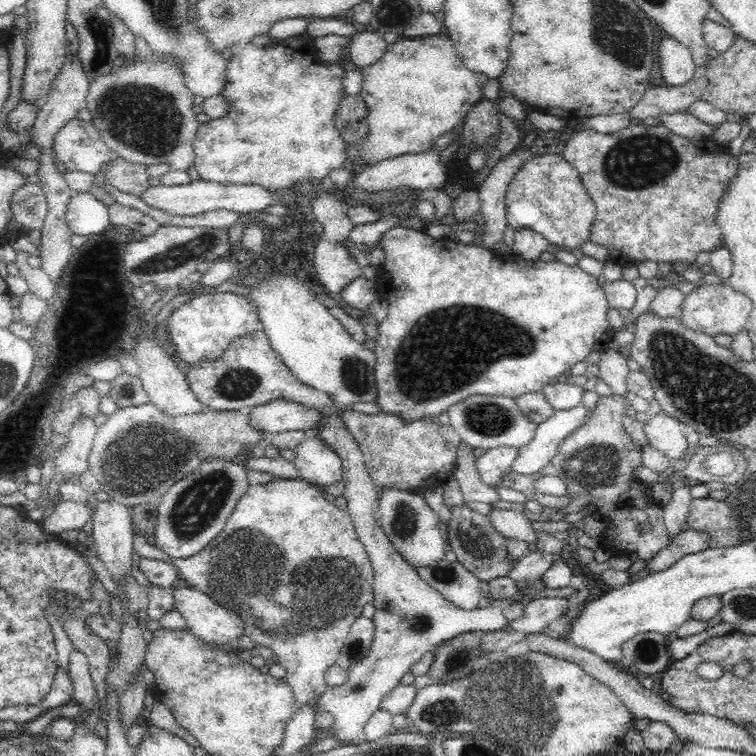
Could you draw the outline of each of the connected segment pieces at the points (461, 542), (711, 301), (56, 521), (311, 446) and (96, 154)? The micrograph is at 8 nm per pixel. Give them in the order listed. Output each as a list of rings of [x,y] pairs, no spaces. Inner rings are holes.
[[[464,503],[449,508],[452,518],[447,524],[447,540],[449,541],[447,546],[455,552],[457,561],[472,571],[472,574],[475,574],[481,581],[502,578],[510,573],[516,560],[510,557],[507,550],[507,539],[495,530],[489,516],[473,511]]]
[[[728,282],[725,285],[702,285],[695,291],[688,293],[680,302],[677,312],[677,320],[686,329],[692,329],[699,333],[714,337],[718,334],[736,336],[736,333],[745,328],[750,316],[753,304],[743,291],[735,290]]]
[[[58,499],[53,513],[43,521],[41,528],[44,532],[58,537],[61,532],[83,528],[92,516],[87,503]]]
[[[314,431],[309,433],[306,438],[295,448],[296,461],[295,466],[298,470],[299,476],[302,481],[306,481],[315,485],[318,488],[324,488],[334,482],[343,480],[343,460],[340,459],[336,450],[332,446],[328,446],[323,440],[323,436],[316,434]]]
[[[77,117],[60,128],[54,140],[54,151],[67,171],[95,175],[104,164],[119,156],[106,146],[92,122]]]

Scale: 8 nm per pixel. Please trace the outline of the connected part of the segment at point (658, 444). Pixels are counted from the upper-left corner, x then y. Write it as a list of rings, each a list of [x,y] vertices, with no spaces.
[[[663,412],[649,417],[649,420],[643,424],[649,444],[670,461],[683,459],[689,444],[681,423]]]

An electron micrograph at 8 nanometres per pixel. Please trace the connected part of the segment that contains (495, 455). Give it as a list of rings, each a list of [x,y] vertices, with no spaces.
[[[498,446],[477,459],[476,466],[480,479],[492,487],[500,484],[500,479],[511,469],[514,460],[519,456],[519,450],[510,446]]]

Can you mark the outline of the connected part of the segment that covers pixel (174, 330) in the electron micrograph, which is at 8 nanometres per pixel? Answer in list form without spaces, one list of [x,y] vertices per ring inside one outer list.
[[[231,292],[196,295],[174,309],[166,321],[166,332],[182,369],[202,357],[210,357],[210,359],[220,357],[233,337],[256,330],[262,332],[260,320],[257,320],[253,307],[249,306],[244,297]]]

